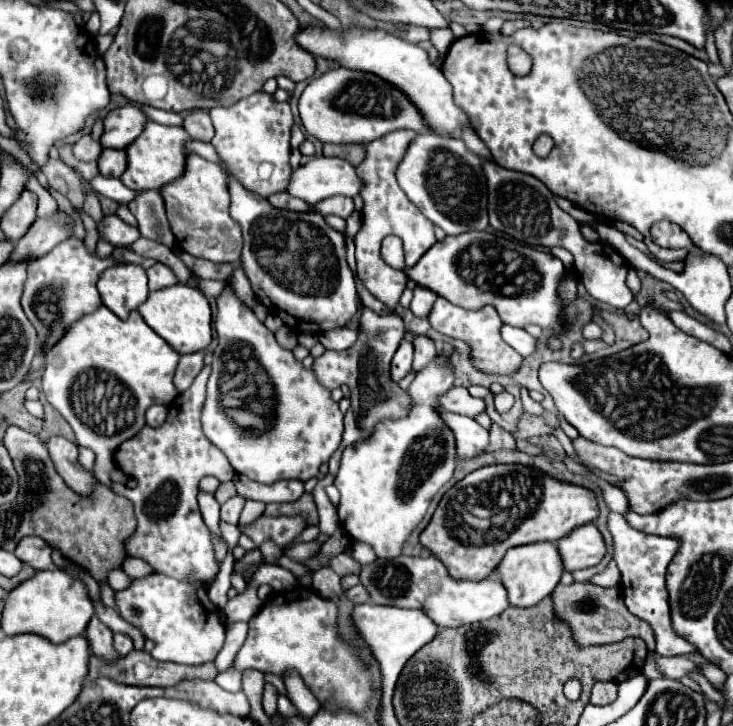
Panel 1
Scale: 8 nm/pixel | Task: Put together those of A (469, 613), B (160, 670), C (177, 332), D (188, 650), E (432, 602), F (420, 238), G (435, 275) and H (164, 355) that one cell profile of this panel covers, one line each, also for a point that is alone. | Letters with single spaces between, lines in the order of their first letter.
A E
B
C
D
F
G
H

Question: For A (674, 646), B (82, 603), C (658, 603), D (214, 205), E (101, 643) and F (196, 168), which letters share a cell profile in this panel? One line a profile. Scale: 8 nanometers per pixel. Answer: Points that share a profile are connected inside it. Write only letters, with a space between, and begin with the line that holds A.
A C
B
D F
E

